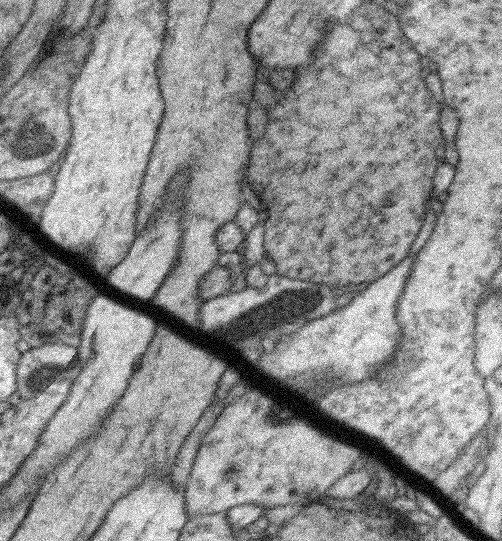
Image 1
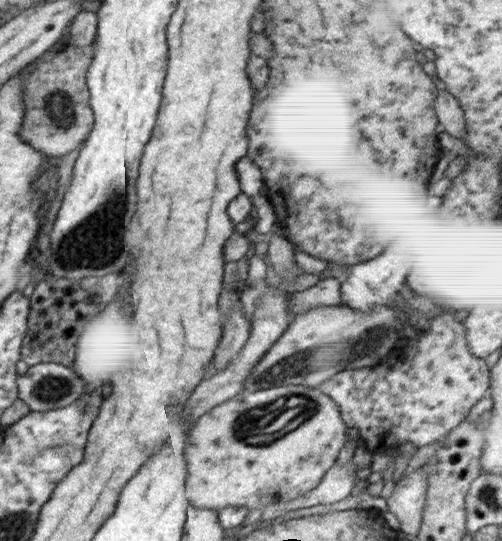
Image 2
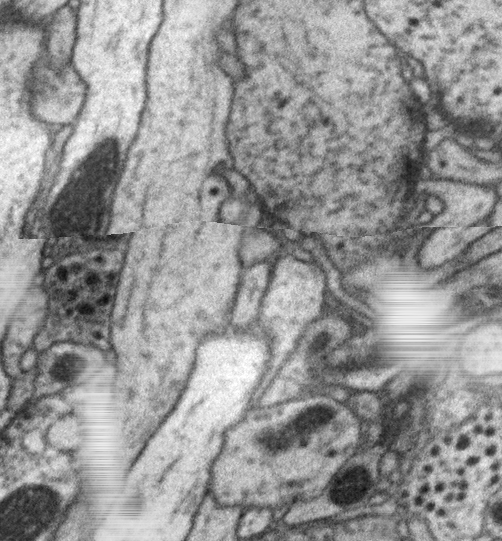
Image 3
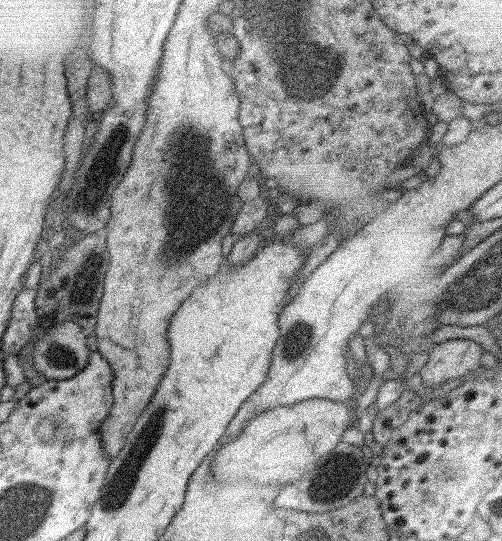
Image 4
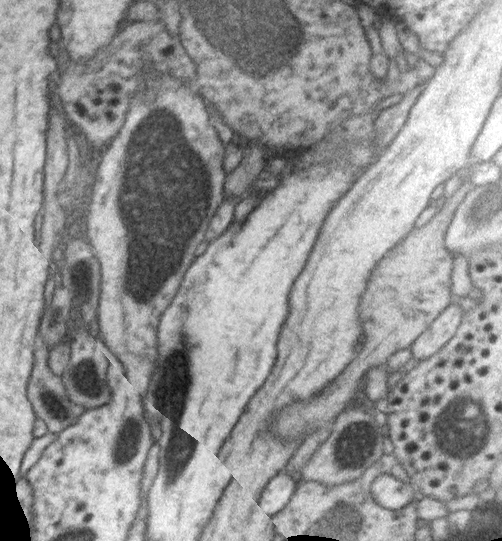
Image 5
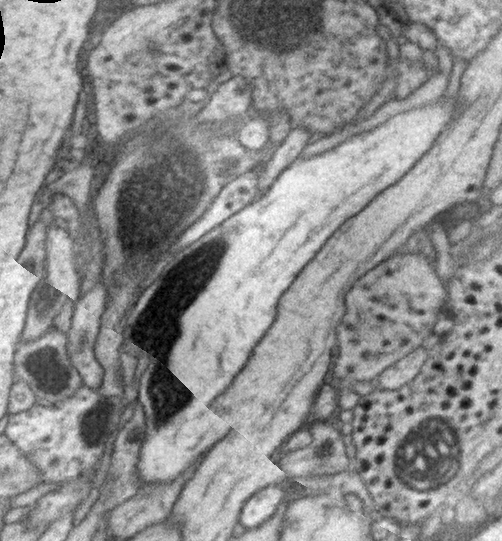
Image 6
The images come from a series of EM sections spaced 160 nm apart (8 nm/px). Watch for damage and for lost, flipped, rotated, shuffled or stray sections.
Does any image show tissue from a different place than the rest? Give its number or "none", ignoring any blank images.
none

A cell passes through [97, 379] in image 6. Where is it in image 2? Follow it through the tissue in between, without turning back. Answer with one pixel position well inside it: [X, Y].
[49, 386]

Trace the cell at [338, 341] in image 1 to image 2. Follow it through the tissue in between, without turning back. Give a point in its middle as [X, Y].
[375, 284]

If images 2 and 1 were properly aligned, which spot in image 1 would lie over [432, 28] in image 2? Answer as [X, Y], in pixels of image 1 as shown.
[433, 41]

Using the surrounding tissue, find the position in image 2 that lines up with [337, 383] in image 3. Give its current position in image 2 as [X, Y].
[323, 368]

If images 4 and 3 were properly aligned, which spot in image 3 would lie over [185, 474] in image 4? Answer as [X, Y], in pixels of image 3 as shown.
[198, 474]

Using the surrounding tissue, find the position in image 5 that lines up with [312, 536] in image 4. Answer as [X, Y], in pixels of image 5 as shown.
[342, 514]

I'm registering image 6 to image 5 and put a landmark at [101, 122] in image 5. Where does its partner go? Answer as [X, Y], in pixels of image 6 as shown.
[118, 104]

